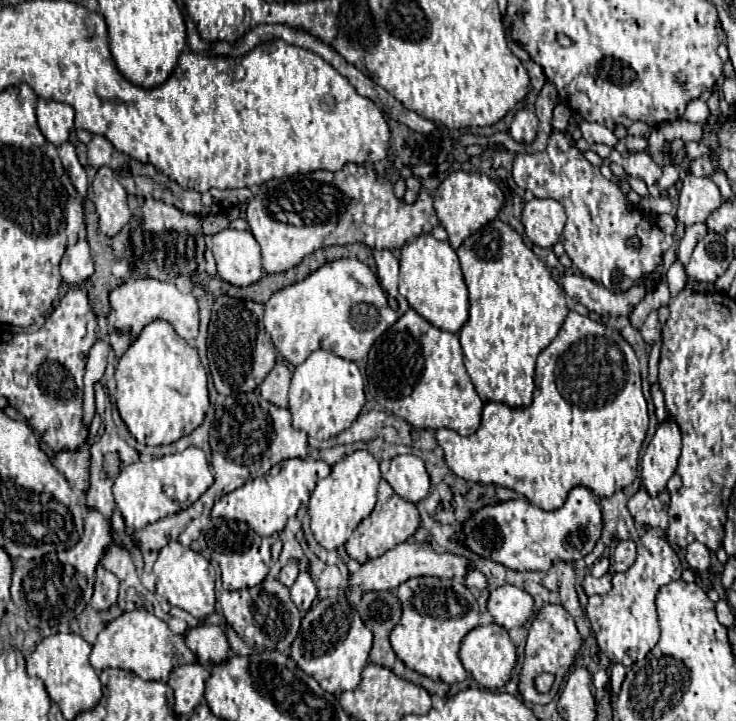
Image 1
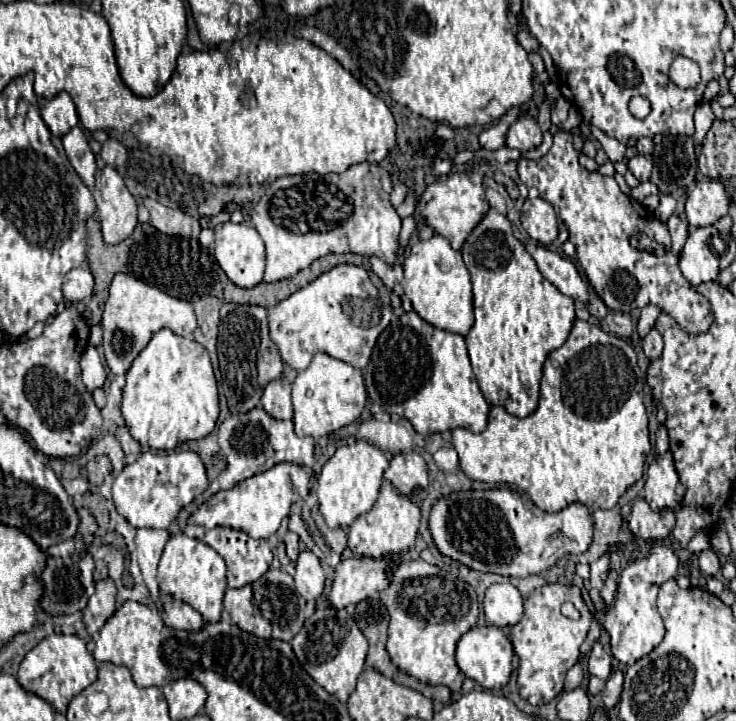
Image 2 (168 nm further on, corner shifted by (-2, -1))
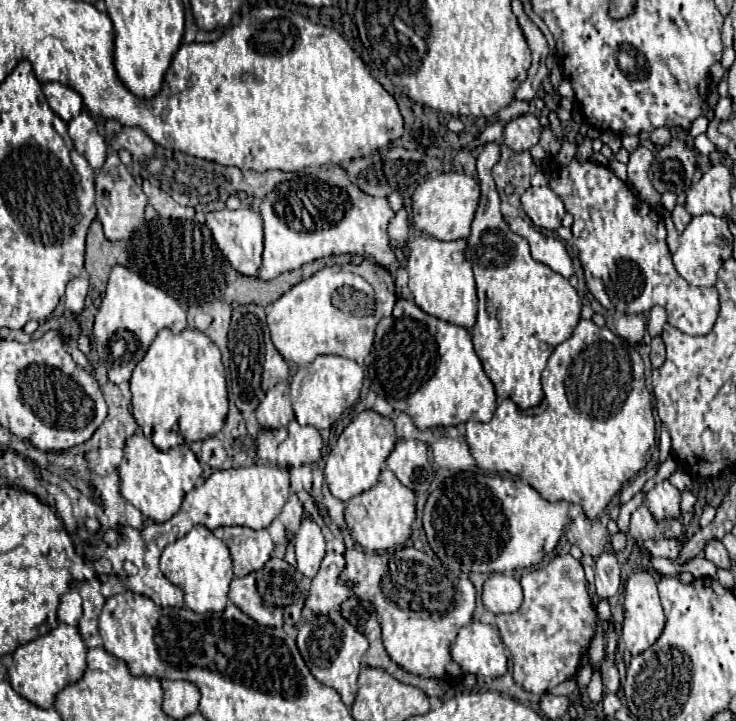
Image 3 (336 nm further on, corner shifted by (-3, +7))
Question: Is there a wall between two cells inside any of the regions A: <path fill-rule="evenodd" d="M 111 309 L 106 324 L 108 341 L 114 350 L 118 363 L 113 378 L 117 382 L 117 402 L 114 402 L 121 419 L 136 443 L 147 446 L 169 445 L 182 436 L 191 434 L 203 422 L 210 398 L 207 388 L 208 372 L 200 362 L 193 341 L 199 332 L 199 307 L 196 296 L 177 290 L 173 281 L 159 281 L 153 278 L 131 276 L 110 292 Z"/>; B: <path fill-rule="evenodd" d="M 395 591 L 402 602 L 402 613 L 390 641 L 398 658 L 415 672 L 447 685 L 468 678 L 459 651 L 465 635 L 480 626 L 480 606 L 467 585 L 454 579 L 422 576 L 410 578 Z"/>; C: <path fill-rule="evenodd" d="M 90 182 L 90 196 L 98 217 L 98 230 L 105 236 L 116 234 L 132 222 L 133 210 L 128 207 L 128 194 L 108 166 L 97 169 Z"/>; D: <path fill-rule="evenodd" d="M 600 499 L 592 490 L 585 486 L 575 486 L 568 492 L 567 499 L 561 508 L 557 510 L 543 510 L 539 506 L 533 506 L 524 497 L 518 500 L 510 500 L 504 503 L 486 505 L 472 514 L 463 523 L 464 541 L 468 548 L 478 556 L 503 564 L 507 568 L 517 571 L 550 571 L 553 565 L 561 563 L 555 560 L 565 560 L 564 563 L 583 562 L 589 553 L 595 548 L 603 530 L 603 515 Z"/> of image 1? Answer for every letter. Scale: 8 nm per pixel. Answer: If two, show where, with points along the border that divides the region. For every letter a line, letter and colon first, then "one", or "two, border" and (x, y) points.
A: two, border (192, 344), (179, 336), (164, 319), (152, 319), (130, 342), (118, 359)
B: one
C: one
D: one

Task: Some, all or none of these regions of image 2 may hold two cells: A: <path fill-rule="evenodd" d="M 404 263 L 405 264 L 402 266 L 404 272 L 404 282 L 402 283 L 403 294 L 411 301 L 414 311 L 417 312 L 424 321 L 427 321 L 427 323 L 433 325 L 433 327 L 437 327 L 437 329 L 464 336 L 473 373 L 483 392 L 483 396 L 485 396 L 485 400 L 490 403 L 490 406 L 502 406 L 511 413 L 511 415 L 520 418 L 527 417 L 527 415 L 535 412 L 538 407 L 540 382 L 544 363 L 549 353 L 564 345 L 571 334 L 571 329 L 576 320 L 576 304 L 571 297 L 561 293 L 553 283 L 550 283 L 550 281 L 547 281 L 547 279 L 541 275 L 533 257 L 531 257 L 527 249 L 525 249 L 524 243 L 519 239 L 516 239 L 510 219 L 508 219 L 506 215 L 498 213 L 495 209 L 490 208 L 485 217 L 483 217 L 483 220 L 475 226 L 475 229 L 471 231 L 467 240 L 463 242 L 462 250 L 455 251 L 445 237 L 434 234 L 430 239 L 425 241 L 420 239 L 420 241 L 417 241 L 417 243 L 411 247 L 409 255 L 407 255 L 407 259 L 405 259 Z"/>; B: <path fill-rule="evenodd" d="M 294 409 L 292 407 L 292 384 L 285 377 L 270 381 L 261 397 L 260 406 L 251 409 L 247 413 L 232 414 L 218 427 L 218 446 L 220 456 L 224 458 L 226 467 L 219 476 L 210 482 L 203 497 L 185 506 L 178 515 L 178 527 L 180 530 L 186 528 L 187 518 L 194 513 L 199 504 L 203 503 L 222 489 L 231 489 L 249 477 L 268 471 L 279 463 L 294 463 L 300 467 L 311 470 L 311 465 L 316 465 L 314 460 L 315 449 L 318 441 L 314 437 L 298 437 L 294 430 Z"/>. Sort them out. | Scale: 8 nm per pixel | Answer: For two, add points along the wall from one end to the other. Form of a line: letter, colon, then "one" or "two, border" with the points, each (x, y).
A: two, border (462, 250), (461, 255), (469, 273), (473, 296), (473, 323), (463, 335)
B: two, border (259, 406), (274, 418), (291, 420)

